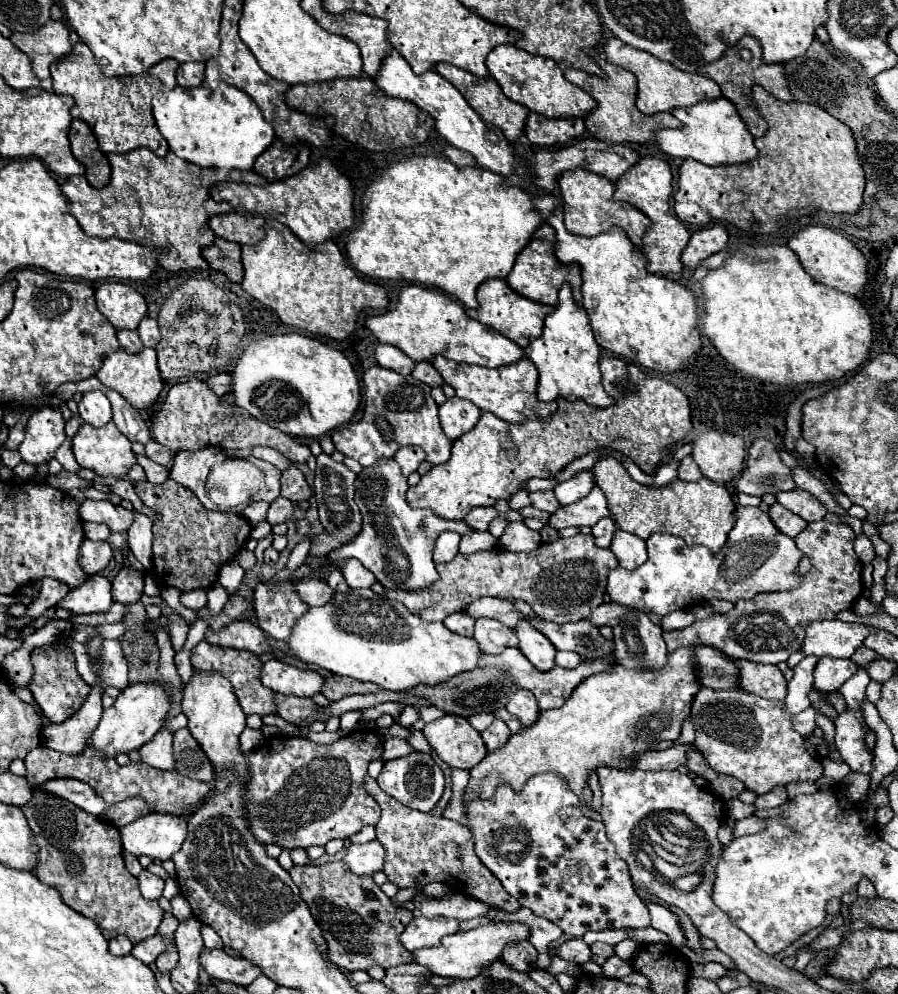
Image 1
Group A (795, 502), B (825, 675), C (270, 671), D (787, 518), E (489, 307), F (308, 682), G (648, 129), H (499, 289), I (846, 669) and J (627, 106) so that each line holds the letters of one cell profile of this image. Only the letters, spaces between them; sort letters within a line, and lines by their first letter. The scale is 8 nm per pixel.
A
B I
C F
D
E H
G J

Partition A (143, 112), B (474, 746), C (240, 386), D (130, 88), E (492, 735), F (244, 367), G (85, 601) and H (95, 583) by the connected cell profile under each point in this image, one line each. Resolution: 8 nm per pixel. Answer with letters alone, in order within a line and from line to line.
A D
B
C F
E
G H

